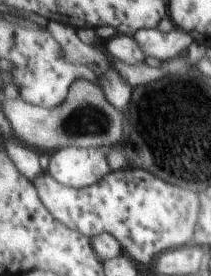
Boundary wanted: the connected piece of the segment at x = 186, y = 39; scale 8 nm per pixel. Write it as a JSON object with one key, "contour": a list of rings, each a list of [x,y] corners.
{"contour":[[[160,29],[140,30],[136,35],[136,41],[146,55],[158,57],[162,61],[174,59],[180,55],[194,41],[190,35],[184,33],[182,29],[162,33]]]}

